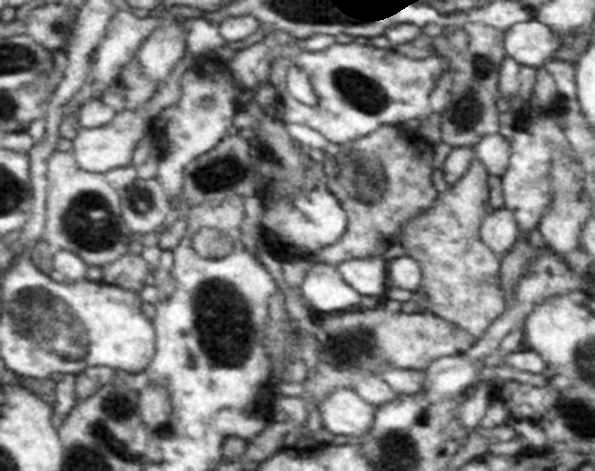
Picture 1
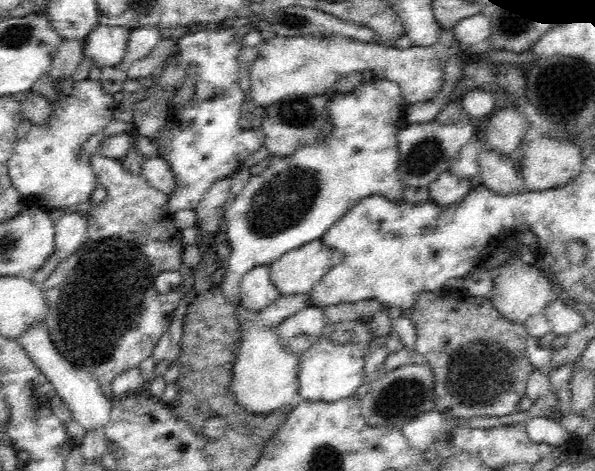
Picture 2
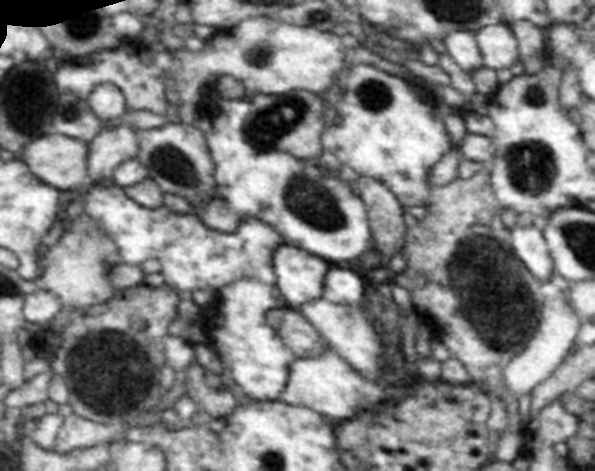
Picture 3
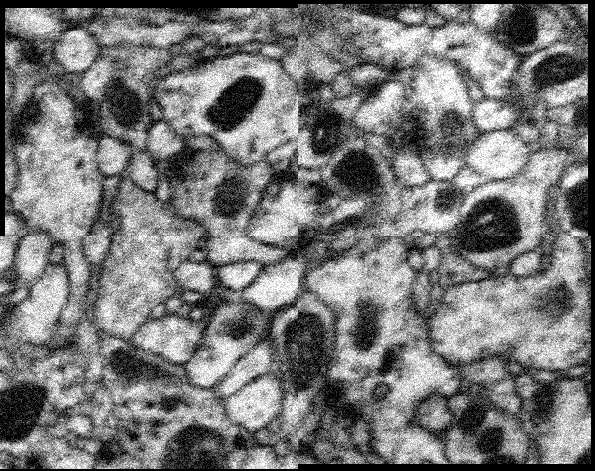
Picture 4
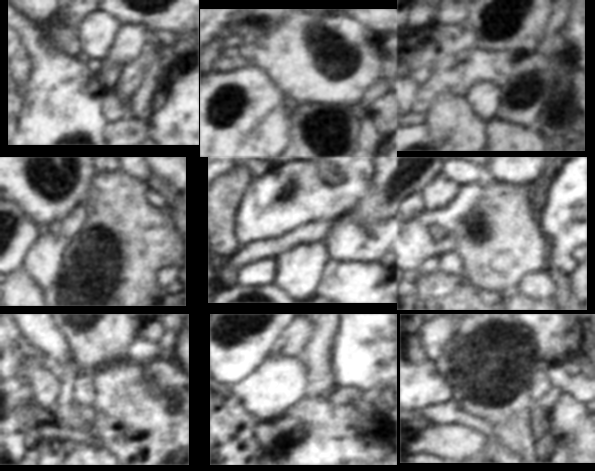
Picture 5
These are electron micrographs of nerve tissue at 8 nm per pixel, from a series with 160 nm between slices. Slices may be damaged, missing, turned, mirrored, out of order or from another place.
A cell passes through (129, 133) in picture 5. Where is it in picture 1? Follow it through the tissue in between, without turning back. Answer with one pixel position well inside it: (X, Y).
(493, 152)

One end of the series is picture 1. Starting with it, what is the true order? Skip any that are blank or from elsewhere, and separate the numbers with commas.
1, 4, 5, 3, 2

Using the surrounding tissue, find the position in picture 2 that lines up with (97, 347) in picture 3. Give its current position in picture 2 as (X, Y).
(497, 347)

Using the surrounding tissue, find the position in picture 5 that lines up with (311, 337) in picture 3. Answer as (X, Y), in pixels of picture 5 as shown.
(294, 331)

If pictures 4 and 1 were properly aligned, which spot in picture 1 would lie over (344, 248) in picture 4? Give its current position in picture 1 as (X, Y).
(245, 256)

